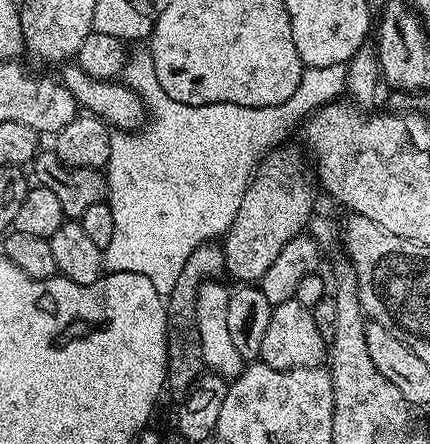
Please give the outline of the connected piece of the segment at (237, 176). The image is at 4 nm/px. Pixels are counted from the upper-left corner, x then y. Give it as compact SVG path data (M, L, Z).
M142 49L142 51L136 54L133 52L126 60L126 65L122 72L122 81L134 93L140 94L142 100L146 102L151 121L141 131L114 131L110 134L110 154L108 155L104 176L106 178L108 204L112 211L112 239L108 242L108 247L102 254L103 266L111 273L144 275L144 279L152 282L152 287L156 287L156 291L163 299L169 297L172 287L176 287L176 279L180 279L180 271L184 271L184 263L188 263L188 255L192 255L192 251L196 251L196 247L200 247L206 241L214 241L221 238L226 230L229 229L232 219L236 219L236 210L240 208L240 199L244 199L244 191L247 190L253 172L258 167L261 159L275 147L281 146L285 142L282 140L294 128L295 132L310 114L322 108L323 105L335 104L341 98L338 96L343 96L346 93L346 70L346 65L316 67L315 69L303 68L300 87L296 87L296 91L292 91L292 99L272 107L257 109L256 107L240 107L239 104L232 103L190 105L178 103L176 99L169 98L168 93L160 86L160 81L156 77L155 67L152 64L151 55L147 50Z

